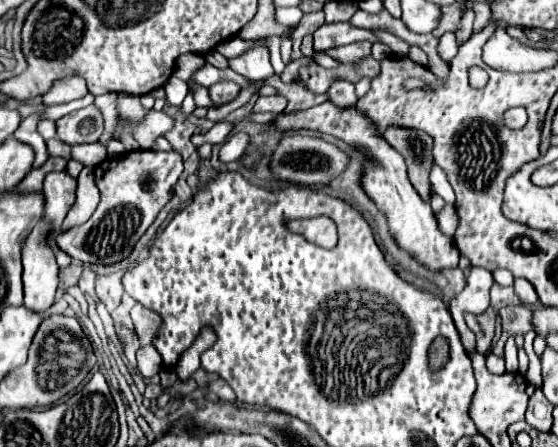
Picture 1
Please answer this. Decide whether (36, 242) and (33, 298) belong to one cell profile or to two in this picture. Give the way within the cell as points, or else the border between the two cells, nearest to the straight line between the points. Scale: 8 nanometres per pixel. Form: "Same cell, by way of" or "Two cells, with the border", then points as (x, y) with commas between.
Same cell, by way of (35, 271)

